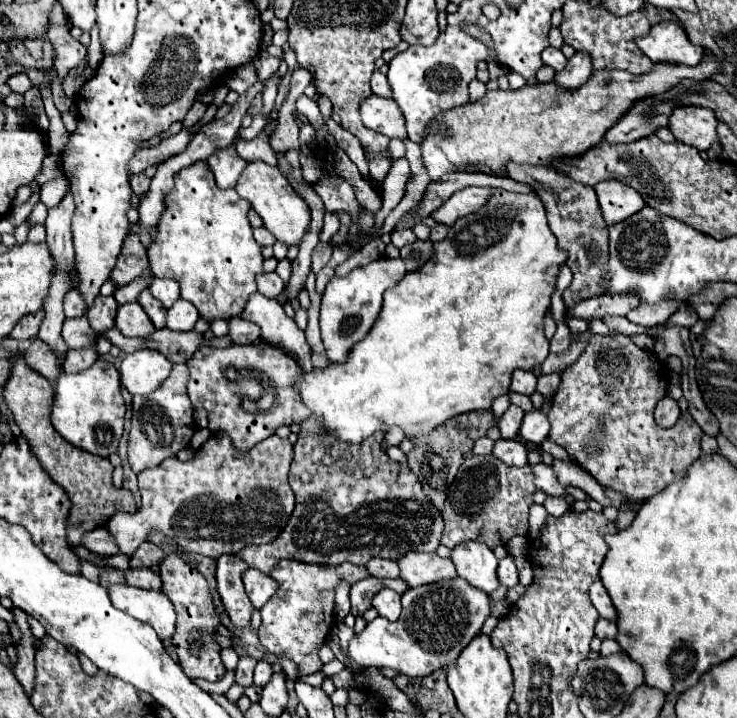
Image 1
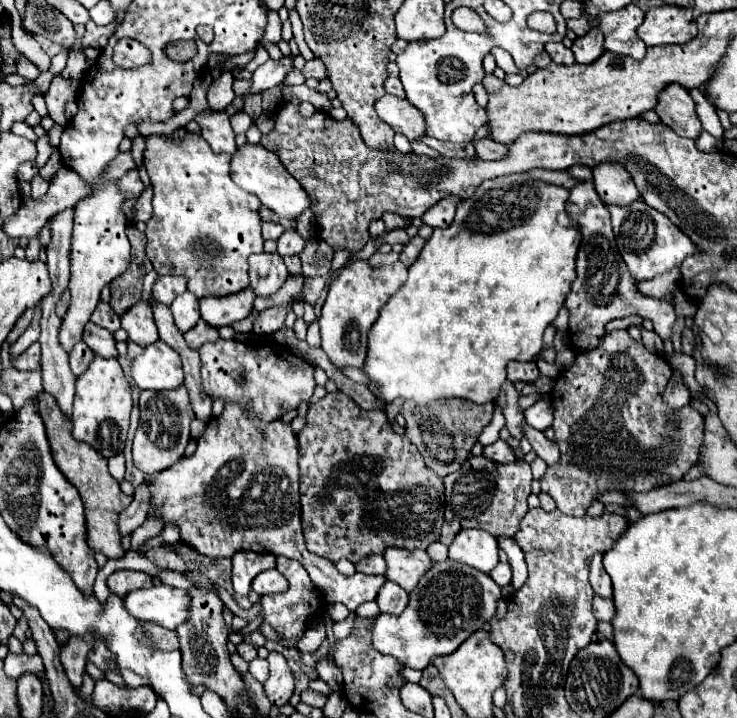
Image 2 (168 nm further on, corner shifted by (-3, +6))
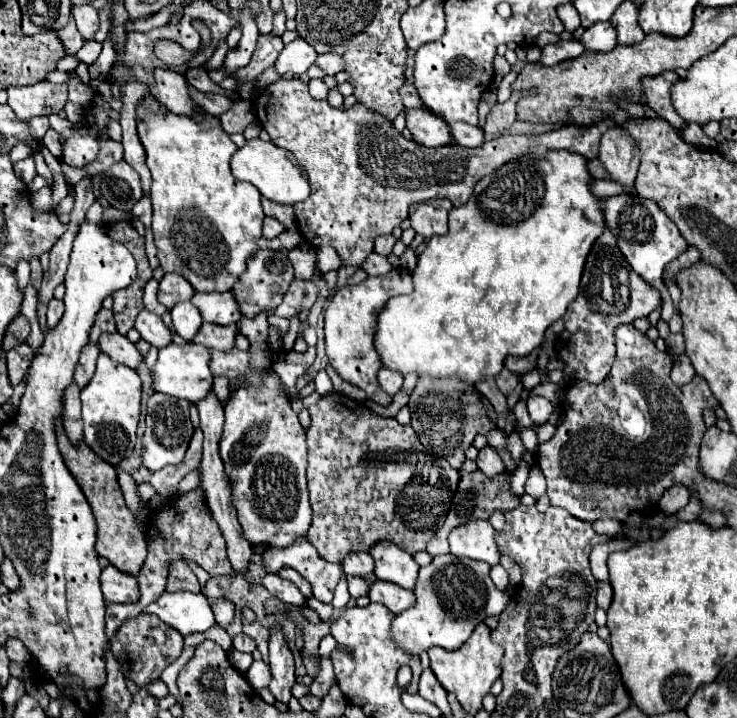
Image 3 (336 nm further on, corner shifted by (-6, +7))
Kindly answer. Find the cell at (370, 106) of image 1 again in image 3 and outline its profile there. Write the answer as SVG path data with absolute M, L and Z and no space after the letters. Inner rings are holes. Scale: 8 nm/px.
M423 108L407 110L407 128L413 134L413 140L417 144L423 144L429 148L441 148L453 142L449 126L443 122L443 118Z

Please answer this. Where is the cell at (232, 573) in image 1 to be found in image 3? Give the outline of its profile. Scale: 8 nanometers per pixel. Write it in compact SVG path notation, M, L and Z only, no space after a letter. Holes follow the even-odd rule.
M307 536L297 538L295 544L287 548L269 548L263 554L263 562L269 572L277 572L283 566L297 570L313 586L313 596L325 604L333 600L333 590L343 574L341 564L325 562Z

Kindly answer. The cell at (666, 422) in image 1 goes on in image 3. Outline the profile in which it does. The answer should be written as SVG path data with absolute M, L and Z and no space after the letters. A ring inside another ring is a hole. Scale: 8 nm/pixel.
M681 354L677 356L675 364L673 364L673 372L671 372L671 380L677 384L677 386L683 386L687 382L691 382L691 378L695 376L695 370L693 370L693 364L689 362L687 354Z

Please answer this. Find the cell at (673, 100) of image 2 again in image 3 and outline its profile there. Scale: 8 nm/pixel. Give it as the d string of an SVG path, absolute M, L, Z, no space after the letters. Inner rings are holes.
M663 72L657 74L655 78L647 76L641 80L641 92L651 110L655 110L671 126L681 130L685 128L685 122L679 118L679 114L675 114L675 108L671 104L671 86L677 82L677 78L679 76L675 72Z

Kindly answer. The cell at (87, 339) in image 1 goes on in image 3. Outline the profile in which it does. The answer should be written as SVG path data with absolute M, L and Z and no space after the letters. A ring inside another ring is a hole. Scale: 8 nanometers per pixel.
M119 332L103 334L103 338L99 338L99 350L105 352L113 362L129 366L133 370L137 370L137 366L143 362L143 356L135 348L135 344L129 342L127 336Z

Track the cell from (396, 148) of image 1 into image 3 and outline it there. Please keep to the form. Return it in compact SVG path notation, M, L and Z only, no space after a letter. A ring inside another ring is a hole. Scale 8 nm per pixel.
M513 91L510 98L503 102L497 103L492 107L486 117L486 123L483 131L496 137L507 132L510 126L516 121L516 103L525 96L532 94L531 91Z

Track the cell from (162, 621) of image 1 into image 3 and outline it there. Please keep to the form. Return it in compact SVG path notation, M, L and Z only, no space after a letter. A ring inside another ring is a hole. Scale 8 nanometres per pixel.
M163 592L159 600L147 606L145 612L159 616L163 622L173 626L181 636L205 632L215 624L211 606L203 594Z

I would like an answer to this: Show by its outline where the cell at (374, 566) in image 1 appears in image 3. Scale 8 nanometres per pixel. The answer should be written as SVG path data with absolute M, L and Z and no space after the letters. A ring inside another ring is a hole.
M351 552L341 562L347 576L367 576L373 572L373 558L367 552Z

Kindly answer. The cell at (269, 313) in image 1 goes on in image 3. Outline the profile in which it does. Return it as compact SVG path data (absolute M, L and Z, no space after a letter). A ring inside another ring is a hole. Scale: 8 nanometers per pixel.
M195 292L191 302L201 312L203 322L213 322L213 324L221 324L221 326L239 322L237 302L231 292L223 292L223 294Z

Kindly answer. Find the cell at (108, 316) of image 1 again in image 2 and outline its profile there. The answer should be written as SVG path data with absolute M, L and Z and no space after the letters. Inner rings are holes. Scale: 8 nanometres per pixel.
M100 301L96 305L96 311L92 313L92 321L98 323L100 327L112 331L112 333L120 329L120 317L114 313L114 309L110 307L110 303L106 303L106 301Z

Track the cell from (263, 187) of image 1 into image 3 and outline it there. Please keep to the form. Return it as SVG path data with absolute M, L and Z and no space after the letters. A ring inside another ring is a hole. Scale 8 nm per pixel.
M259 138L249 140L243 148L239 148L231 158L231 172L237 180L253 184L263 196L279 204L295 204L309 196L309 182L305 170L297 164L295 156L273 142L263 142Z

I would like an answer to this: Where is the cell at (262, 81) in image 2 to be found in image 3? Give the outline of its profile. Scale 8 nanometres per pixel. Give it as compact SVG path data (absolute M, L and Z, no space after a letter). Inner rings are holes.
M295 38L283 48L275 66L279 76L299 76L307 72L309 66L315 64L315 58L317 58L315 48L307 44L303 38Z

